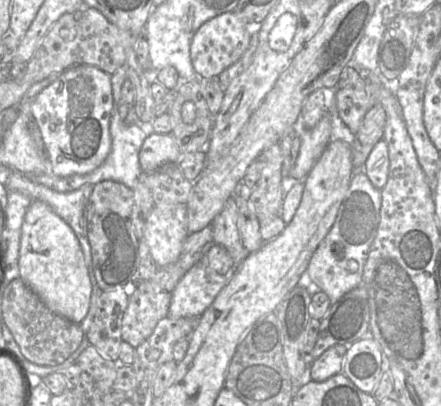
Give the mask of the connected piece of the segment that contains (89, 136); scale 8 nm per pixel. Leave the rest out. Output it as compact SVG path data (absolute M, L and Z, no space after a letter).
M69 65L60 77L39 92L30 106L45 146L49 171L56 176L87 174L111 151L110 119L114 109L111 75L90 65Z

